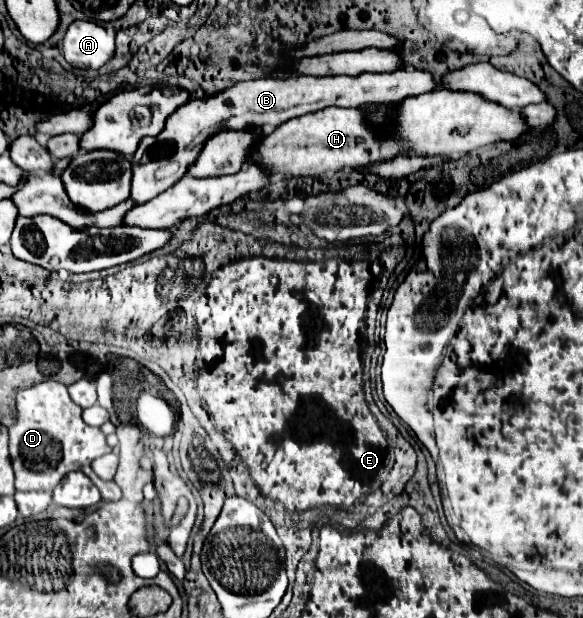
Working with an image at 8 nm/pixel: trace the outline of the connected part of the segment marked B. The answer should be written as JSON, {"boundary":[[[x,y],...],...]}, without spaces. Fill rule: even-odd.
{"boundary":[[[406,64],[404,70],[398,72],[390,72],[390,74],[360,74],[360,76],[326,76],[326,78],[316,78],[316,76],[300,76],[300,78],[288,78],[288,80],[248,80],[248,82],[238,82],[218,94],[212,94],[208,98],[196,98],[190,100],[182,106],[178,106],[166,120],[164,130],[154,136],[154,138],[144,138],[132,158],[132,192],[130,198],[134,198],[138,204],[152,200],[156,194],[168,190],[172,184],[176,184],[188,170],[190,164],[194,164],[198,152],[202,150],[204,142],[214,136],[220,130],[244,130],[246,126],[258,124],[264,128],[266,134],[270,134],[276,126],[284,124],[290,118],[296,116],[304,116],[310,112],[320,112],[328,106],[338,106],[338,108],[358,108],[360,104],[366,102],[398,102],[398,100],[406,100],[410,96],[418,96],[418,94],[426,94],[436,90],[436,82],[438,76],[432,74],[430,70],[420,70],[412,64]]]}

